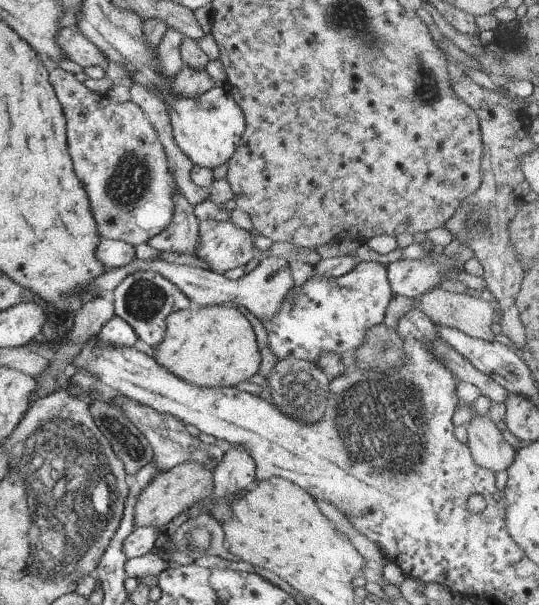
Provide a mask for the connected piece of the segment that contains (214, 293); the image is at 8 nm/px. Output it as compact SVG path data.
M136 257L121 268L106 269L103 274L99 274L97 278L93 278L89 282L89 290L95 292L96 295L108 295L113 291L119 282L133 272L155 272L165 280L169 280L187 299L188 302L199 304L199 306L212 306L232 304L245 308L251 316L263 325L271 320L271 316L281 308L283 298L287 296L287 292L292 290L293 278L289 274L287 262L278 257L264 258L249 272L238 280L227 280L219 273L203 270L197 266L181 266L180 264L170 264L160 260L138 260Z

